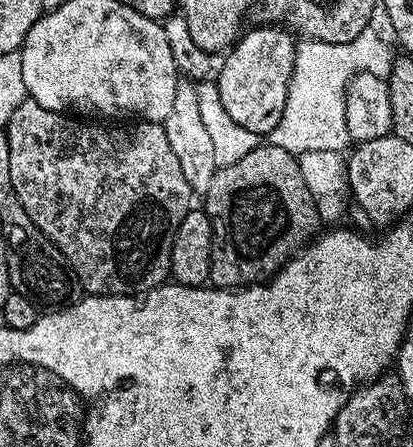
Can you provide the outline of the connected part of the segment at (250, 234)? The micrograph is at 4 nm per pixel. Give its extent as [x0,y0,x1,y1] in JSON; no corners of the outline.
[206,142,314,290]

